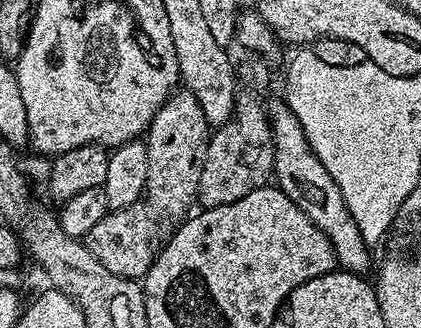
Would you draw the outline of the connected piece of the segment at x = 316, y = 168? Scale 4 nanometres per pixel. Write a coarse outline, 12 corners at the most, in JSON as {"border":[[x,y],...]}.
{"border":[[269,100],[275,184],[328,236],[341,270],[368,254],[287,101]]}

